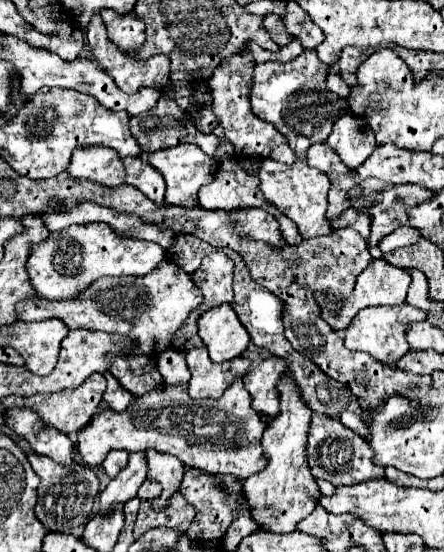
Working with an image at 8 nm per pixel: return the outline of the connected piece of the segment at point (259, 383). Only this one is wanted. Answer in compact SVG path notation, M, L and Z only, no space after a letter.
M272 356L244 376L244 386L252 396L252 408L256 412L272 418L278 414L278 378L282 378L282 374L290 374L286 360Z

